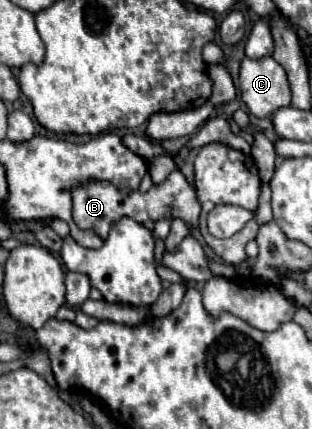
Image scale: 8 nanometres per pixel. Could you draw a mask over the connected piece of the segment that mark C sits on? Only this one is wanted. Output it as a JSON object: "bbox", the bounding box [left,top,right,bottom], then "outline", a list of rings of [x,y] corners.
{"bbox":[240,58,290,118],"outline":[[[272,58],[242,60],[240,96],[256,118],[272,116],[274,110],[290,104],[290,86],[286,70]]]}

